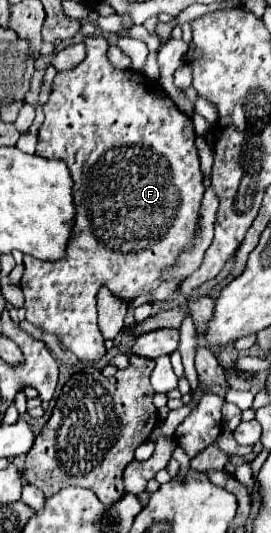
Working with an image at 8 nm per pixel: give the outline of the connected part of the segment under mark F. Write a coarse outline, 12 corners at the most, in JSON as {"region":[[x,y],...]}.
{"region":[[107,40],[59,72],[37,154],[75,174],[27,320],[83,362],[99,286],[169,300],[205,184],[195,130]]}

